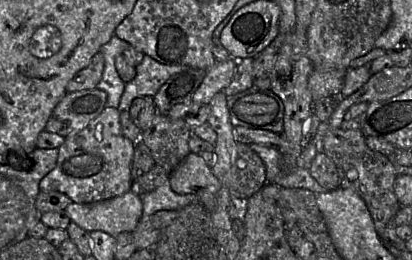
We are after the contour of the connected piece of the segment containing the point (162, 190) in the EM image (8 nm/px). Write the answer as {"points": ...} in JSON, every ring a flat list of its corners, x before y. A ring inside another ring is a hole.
{"points":[[169,179,157,189,141,195,143,216,150,216,158,211,177,211,181,208,199,202,196,195,178,194,171,188]]}

